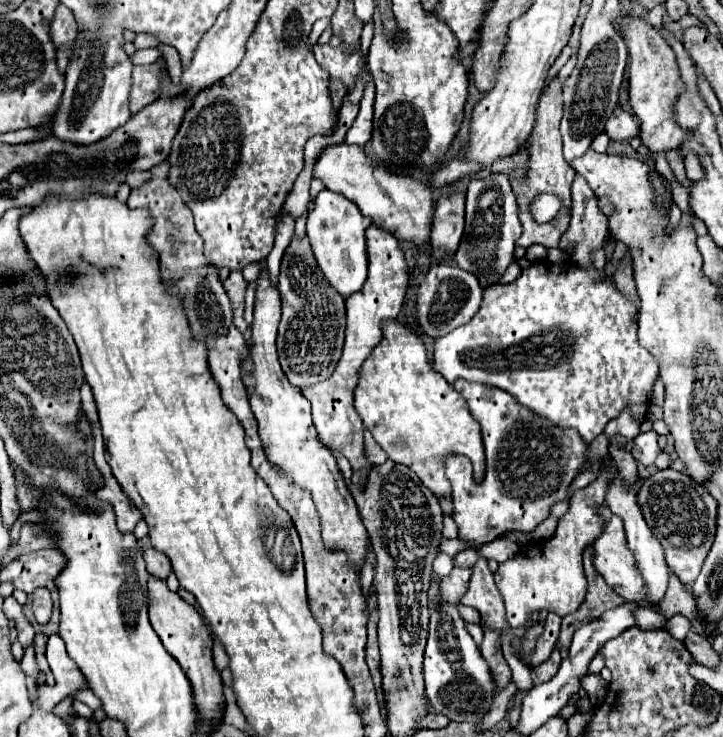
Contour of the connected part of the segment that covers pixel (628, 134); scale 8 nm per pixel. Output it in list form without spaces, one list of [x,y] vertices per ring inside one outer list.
[[[617,108],[617,112],[611,116],[611,120],[605,124],[605,132],[611,140],[629,140],[639,136],[640,126],[631,116],[623,116],[625,112]]]

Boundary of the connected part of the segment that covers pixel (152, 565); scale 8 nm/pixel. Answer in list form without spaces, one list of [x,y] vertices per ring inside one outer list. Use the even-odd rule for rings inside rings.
[[[145,548],[145,550],[143,550],[143,556],[145,556],[145,562],[147,562],[149,574],[165,580],[167,574],[171,572],[171,562],[169,562],[169,558],[167,558],[163,552],[157,552],[155,548]]]

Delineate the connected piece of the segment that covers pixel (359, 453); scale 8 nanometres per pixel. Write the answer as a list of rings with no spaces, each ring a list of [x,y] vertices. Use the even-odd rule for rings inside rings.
[[[369,226],[367,232],[367,254],[369,254],[369,276],[365,280],[365,286],[351,294],[347,298],[347,330],[345,330],[345,346],[341,360],[335,366],[335,372],[325,382],[319,382],[315,386],[309,386],[307,390],[301,390],[305,398],[309,398],[313,406],[313,424],[317,428],[319,442],[327,446],[331,452],[337,452],[345,456],[353,468],[353,472],[359,474],[359,482],[365,480],[365,476],[371,472],[371,462],[365,454],[365,442],[363,442],[363,420],[353,408],[353,396],[355,388],[359,384],[359,370],[363,362],[373,352],[373,346],[381,342],[383,334],[383,320],[395,320],[401,312],[407,284],[409,284],[409,268],[403,256],[403,250],[399,248],[397,238],[391,232],[381,230],[379,226]]]

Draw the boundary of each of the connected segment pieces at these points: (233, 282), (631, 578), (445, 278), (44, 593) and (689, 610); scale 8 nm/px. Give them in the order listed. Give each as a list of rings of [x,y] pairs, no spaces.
[[[235,270],[229,274],[229,278],[223,282],[223,288],[227,290],[227,296],[233,304],[233,324],[245,332],[247,330],[247,322],[243,320],[243,300],[245,300],[245,288],[247,288],[247,282],[243,280],[241,272]]]
[[[597,506],[599,516],[603,518],[603,532],[599,538],[595,538],[593,546],[593,566],[603,576],[607,586],[611,586],[617,594],[621,594],[625,600],[639,600],[639,590],[643,588],[643,578],[635,566],[635,560],[631,552],[627,550],[627,540],[623,532],[623,522],[619,516],[615,516],[607,506]]]
[[[435,264],[431,266],[431,270],[427,272],[425,280],[419,286],[419,298],[417,298],[419,324],[433,338],[445,336],[451,330],[471,322],[471,318],[481,306],[481,294],[483,290],[473,274],[457,268],[455,264]]]
[[[37,588],[33,594],[31,594],[31,600],[33,600],[33,614],[35,614],[35,620],[39,624],[45,624],[49,618],[51,618],[51,608],[53,608],[53,600],[51,600],[51,594],[47,588]]]
[[[671,574],[669,578],[669,588],[665,598],[661,600],[661,604],[657,606],[657,610],[661,610],[667,618],[671,618],[673,614],[681,612],[683,616],[687,616],[689,620],[695,620],[697,616],[697,608],[695,608],[695,598],[685,590],[685,586],[679,582],[679,578],[675,574]]]

